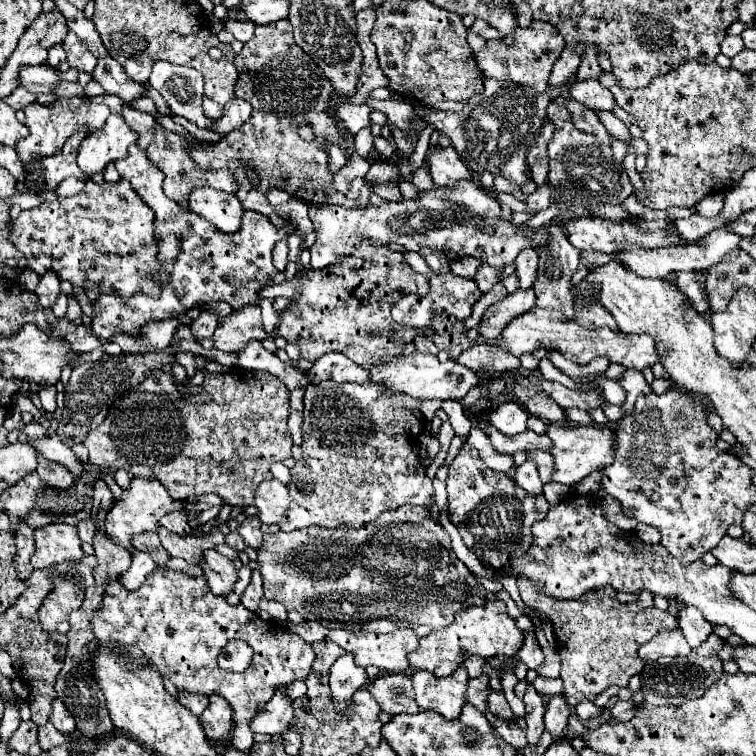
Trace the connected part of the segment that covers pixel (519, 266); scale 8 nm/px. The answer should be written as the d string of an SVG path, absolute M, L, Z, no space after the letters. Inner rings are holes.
M527 248L522 250L514 261L516 266L516 275L520 280L520 287L528 289L533 286L537 278L539 256L535 249Z

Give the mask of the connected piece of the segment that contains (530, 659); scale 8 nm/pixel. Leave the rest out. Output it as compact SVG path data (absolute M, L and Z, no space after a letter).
M526 630L524 636L526 636L526 640L524 640L524 646L518 652L518 658L530 670L538 670L542 666L542 662L544 662L544 654L542 654L542 648L538 644L538 638L536 638L534 630Z

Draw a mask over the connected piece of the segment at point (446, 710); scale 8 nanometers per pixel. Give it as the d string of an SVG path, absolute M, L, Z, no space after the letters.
M464 666L446 678L436 678L426 670L416 670L412 674L412 684L416 702L422 710L436 710L448 720L456 720L460 716L468 684L468 672Z

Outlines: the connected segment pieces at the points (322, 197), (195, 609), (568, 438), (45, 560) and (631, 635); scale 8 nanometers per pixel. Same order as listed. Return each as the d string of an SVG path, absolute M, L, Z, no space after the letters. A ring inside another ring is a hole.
M270 22L256 26L254 38L248 40L240 54L234 58L234 66L238 68L236 96L250 102L254 112L250 120L246 120L238 130L230 132L222 142L190 148L190 156L202 168L228 168L236 176L240 188L236 192L238 200L242 200L244 210L258 210L280 226L280 216L276 216L274 208L266 200L266 190L270 186L278 186L286 190L290 196L310 202L310 204L340 204L346 208L356 206L356 200L346 200L344 194L332 188L334 174L326 166L326 152L320 148L324 140L342 142L342 130L332 118L332 84L322 74L322 70L310 60L298 44L294 44L294 36L290 32L290 22ZM300 124L312 124L314 142L304 142L298 136ZM244 166L254 166L260 176L260 186L252 186L244 174Z
M156 568L146 578L146 584L134 592L126 592L118 582L110 582L100 608L90 618L90 624L98 642L104 646L110 644L110 640L118 640L140 648L162 676L170 676L176 688L186 688L196 694L216 692L224 696L234 710L232 746L250 750L254 744L254 732L250 732L248 726L250 718L262 710L270 696L274 696L274 688L290 684L292 680L306 680L316 654L312 644L304 642L298 634L272 620L262 620L242 604L230 606L228 602L222 602L220 610L220 600L224 598L210 592L204 576L192 578L184 572L166 572ZM226 612L232 614L232 622L224 616ZM234 638L242 638L254 648L254 664L246 672L226 672L218 668L218 650Z
M548 424L546 436L552 440L550 454L554 458L554 472L552 472L552 482L572 486L580 482L584 476L600 470L602 466L610 464L614 460L614 442L616 434L610 426L572 426L572 428L562 428L558 424Z
M48 524L36 530L34 538L36 550L30 560L34 568L46 568L50 564L58 564L68 558L84 558L76 526Z
M522 578L522 582L518 582L518 588L520 588L520 596L522 596L524 604L532 610L544 612L554 626L554 634L558 638L556 640L556 644L558 644L556 650L562 658L560 676L562 676L564 692L566 692L566 698L570 702L570 706L576 706L582 700L594 702L596 696L610 686L618 686L618 688L628 686L628 680L634 674L640 674L640 670L644 668L644 662L638 656L638 648L644 642L652 640L658 632L678 628L676 616L672 616L670 612L664 612L664 610L658 610L658 608L646 608L644 610L638 604L624 606L616 598L614 588L598 588L598 592L586 592L586 596L580 596L578 600L554 600L554 598L548 598L548 596L540 596L540 592L526 578Z

